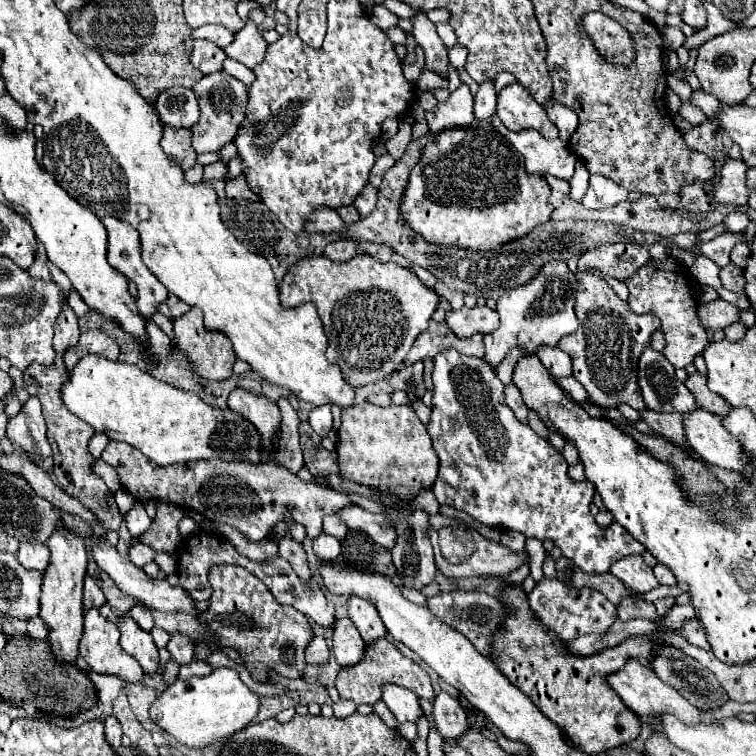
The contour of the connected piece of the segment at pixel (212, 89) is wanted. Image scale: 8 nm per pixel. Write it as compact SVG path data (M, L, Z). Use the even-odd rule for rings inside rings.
M219 71L219 73L209 73L201 81L197 81L193 91L201 107L201 117L191 127L193 149L195 153L215 153L225 143L233 141L235 129L239 127L239 121L243 121L243 109L247 107L247 87L229 73Z

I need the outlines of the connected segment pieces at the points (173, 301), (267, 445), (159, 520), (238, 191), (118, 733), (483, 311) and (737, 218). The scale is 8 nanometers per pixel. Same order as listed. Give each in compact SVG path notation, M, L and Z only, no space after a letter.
M169 295L167 297L167 301L165 301L165 305L169 307L169 311L171 311L171 317L173 319L179 319L181 315L185 315L187 313L187 307L183 305L183 301L179 301L175 295Z
M235 389L229 397L229 409L255 425L261 435L261 453L271 453L271 443L275 443L281 427L281 413L277 403L267 397L253 395L245 389Z
M165 501L157 503L157 517L153 519L151 527L137 537L137 541L155 547L157 551L169 553L177 549L181 543L181 535L177 523L183 519L183 511L179 507L171 507Z
M243 175L225 183L225 197L227 199L257 199L255 193L247 189L247 183L243 181Z
M113 715L105 719L105 737L107 737L107 741L111 743L113 749L119 749L121 747L123 729L121 729L121 723L117 721L117 717L113 717Z
M461 307L461 309L451 309L445 315L445 323L449 329L461 337L467 339L473 333L491 333L499 327L499 315L489 309L489 307Z
M735 211L735 213L731 213L731 217L727 217L725 225L727 225L729 233L741 233L749 225L749 221L747 221L747 217L743 217L743 213Z

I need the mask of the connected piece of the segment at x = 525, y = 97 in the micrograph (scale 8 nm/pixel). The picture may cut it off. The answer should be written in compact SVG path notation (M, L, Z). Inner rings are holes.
M507 85L497 97L497 117L509 131L537 129L547 139L557 139L559 131L549 121L545 109L531 97L523 85Z

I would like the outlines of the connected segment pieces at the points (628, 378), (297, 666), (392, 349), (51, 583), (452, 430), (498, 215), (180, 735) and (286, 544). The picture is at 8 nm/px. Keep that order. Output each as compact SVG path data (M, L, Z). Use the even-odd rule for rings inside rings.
M575 273L577 297L575 315L579 319L577 333L565 335L559 341L559 349L573 359L573 377L585 387L589 399L599 407L615 409L619 403L627 403L637 411L645 411L645 401L637 383L639 357L651 343L651 335L661 325L655 315L637 315L627 301L621 301L611 285L593 273Z
M235 565L215 567L211 569L211 585L211 605L197 617L199 625L207 627L209 637L199 637L193 641L195 659L205 661L213 651L235 649L241 661L245 663L249 675L259 683L271 681L269 671L275 671L285 679L303 677L303 671L307 667L305 649L313 639L313 629L307 617L293 609L291 605L281 605L257 577L251 577L251 573L247 573L247 569L239 569ZM235 611L247 615L253 621L253 627L247 630L240 627L227 628L222 626L222 622L217 621L217 616L227 617Z
M323 255L297 261L279 283L279 299L285 309L303 303L317 307L329 339L327 361L339 365L343 379L353 387L391 375L415 337L427 329L439 303L437 293L425 287L413 271L397 263L379 263L371 255L357 255L345 263L327 261Z
M59 525L59 531L51 535L51 541L47 541L47 547L51 549L51 563L43 575L43 589L41 589L41 611L39 617L49 627L49 645L51 653L59 663L77 665L75 659L79 655L79 639L83 633L83 577L87 569L87 549L85 541L71 535L63 525Z
M455 351L439 353L433 361L433 413L427 429L439 457L439 475L431 489L439 505L461 509L483 525L519 531L525 537L551 539L555 547L559 547L561 553L585 573L607 573L621 557L643 553L645 547L616 521L605 529L595 523L589 509L595 487L591 487L589 481L573 481L567 475L569 465L563 455L549 441L541 439L529 425L515 419L505 403L505 385L495 373L491 373L491 369L487 369L487 365L483 365L483 361L463 357Z
M471 125L471 127L465 127L465 129L447 129L447 131L439 133L435 141L429 141L423 147L419 161L415 163L415 167L409 173L409 181L407 181L407 187L405 187L403 197L401 197L399 213L403 217L403 223L409 225L415 233L419 233L429 243L435 243L435 245L441 245L441 247L461 247L461 249L471 249L471 251L489 251L489 249L495 249L497 245L503 245L503 243L509 243L509 241L515 241L523 235L527 235L537 225L547 223L551 219L551 213L553 213L553 205L549 203L549 195L551 195L551 187L547 185L547 181L541 175L531 175L531 173L525 171L523 157L519 157L519 153L515 153L515 149L511 149L511 143L505 137L491 135L491 129Z
M215 669L205 677L191 677L187 681L177 679L169 685L155 703L149 707L151 721L165 733L173 735L177 743L191 749L205 749L219 739L241 731L257 713L259 697L239 679L233 669Z
M283 537L279 541L279 555L291 563L291 567L295 569L295 573L299 575L301 581L311 579L311 571L309 571L307 557L305 557L305 551L303 551L301 543L293 541L291 537Z

